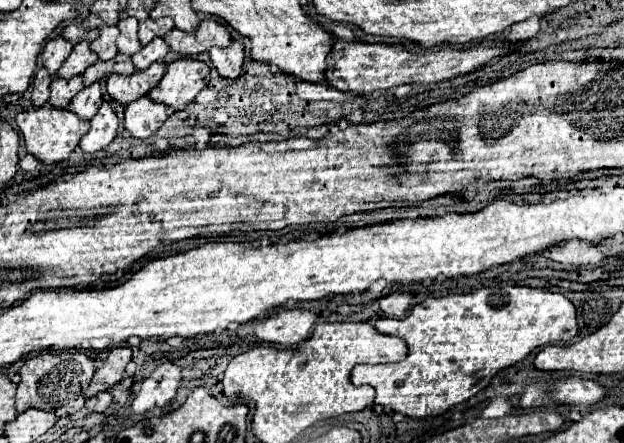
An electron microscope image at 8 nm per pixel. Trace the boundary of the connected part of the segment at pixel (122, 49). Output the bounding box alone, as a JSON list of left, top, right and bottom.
[117,17,141,55]

